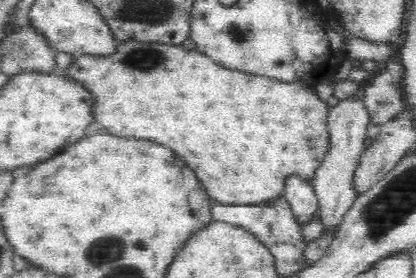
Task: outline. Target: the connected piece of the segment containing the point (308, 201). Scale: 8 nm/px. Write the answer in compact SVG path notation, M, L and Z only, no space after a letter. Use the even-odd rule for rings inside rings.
M289 177L285 181L282 197L287 202L295 223L303 225L317 218L318 201L309 181Z

